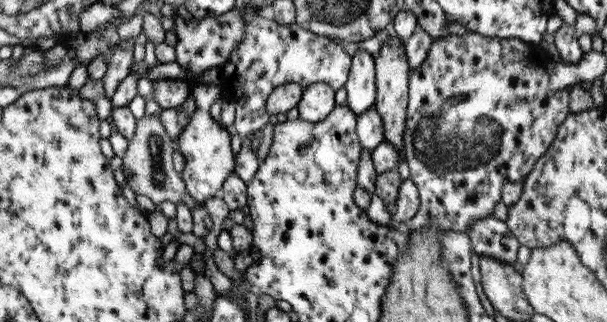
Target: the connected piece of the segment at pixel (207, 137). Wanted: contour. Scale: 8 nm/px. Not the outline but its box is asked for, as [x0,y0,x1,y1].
[175,85,235,202]

